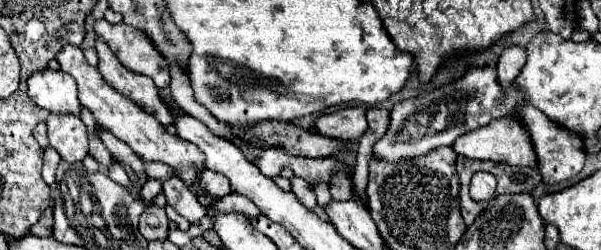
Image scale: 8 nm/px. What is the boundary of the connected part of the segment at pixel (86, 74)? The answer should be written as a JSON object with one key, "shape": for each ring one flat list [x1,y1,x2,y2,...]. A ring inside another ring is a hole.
{"shape":[[67,44,57,54,57,62,59,62,63,72,67,72,67,74,71,74,75,78,75,82,79,86,79,100,81,100,81,104,85,108,89,108,93,112,95,120,99,124,103,124,111,134,115,134,121,142,125,142,141,160,167,164,173,170,173,176,181,178,187,184,187,188,191,188,193,184,199,182,201,174,207,170,205,160,203,160,203,152,199,152,199,148,195,148,191,142,187,142,187,140,183,140,179,136,167,134,163,124,159,124,153,116,143,112,131,98,123,96,113,86,109,86,103,80,101,72,85,60,83,50,79,46]]}

